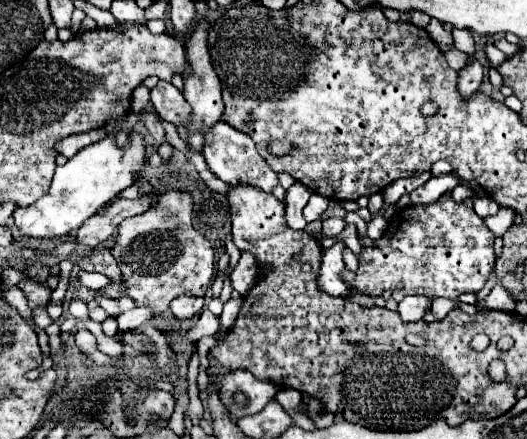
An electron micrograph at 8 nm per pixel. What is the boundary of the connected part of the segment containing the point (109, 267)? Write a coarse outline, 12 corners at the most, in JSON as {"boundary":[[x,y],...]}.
{"boundary":[[94,248],[78,266],[89,272],[102,272],[110,280],[122,278],[110,250]]}

